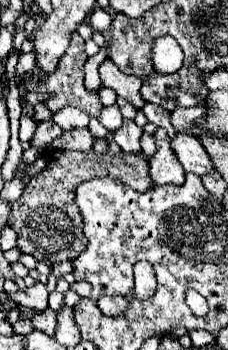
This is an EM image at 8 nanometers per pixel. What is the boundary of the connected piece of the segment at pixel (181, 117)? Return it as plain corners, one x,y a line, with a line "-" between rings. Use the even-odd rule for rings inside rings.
196,105
192,109
172,109
170,111
170,123
176,131
190,131
190,133
198,135
198,127
194,125
194,121
202,115
204,115
202,105

